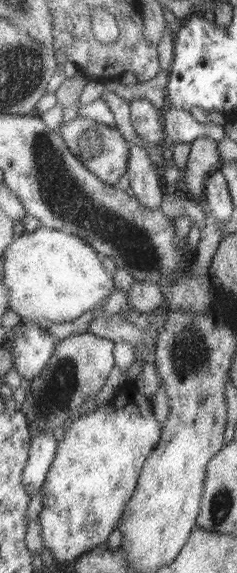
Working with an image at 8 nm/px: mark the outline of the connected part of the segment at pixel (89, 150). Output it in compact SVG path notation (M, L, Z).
M76 116L62 125L58 131L70 149L101 181L111 186L117 186L117 182L128 172L131 156L130 142L116 127L101 124L90 118Z

